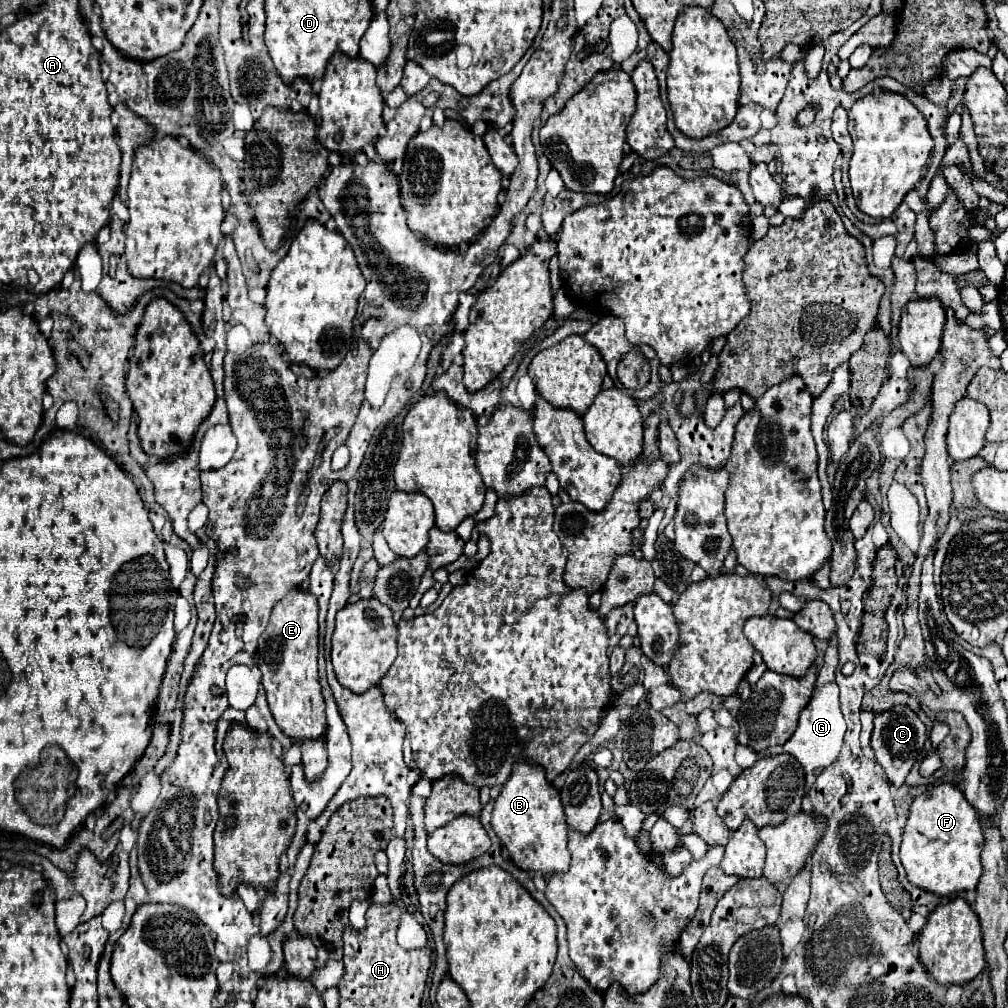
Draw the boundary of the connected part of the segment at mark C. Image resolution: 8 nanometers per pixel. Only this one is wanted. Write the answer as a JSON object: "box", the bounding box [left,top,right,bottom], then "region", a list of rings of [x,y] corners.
{"box":[872,705,926,787],"region":[[[896,705],[892,711],[876,715],[874,731],[872,731],[872,749],[876,753],[876,761],[884,767],[888,781],[894,787],[904,785],[906,775],[910,773],[914,761],[918,759],[918,755],[924,747],[924,741],[926,741],[924,723],[918,719],[918,715],[912,709],[908,709],[904,705]]]}

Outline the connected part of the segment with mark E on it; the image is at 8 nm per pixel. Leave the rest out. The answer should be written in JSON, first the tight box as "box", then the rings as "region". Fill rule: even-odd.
{"box":[258,589,326,741],"region":[[[292,589],[276,607],[272,609],[270,623],[258,639],[258,667],[262,671],[262,685],[266,689],[270,711],[282,729],[282,733],[294,741],[322,739],[326,735],[326,713],[324,697],[318,675],[318,603],[316,597],[302,589]]]}

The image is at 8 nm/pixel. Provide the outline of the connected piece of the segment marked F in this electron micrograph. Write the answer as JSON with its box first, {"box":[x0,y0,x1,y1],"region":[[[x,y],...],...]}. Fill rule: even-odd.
{"box":[900,783,984,897],"region":[[[942,783],[914,799],[900,845],[900,861],[912,885],[942,897],[976,889],[982,873],[982,847],[984,835],[976,809],[956,785]]]}

